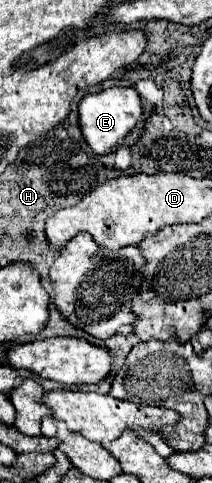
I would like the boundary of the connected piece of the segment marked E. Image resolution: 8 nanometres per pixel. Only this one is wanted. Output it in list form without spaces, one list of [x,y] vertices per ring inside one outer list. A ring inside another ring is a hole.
[[[109,88],[97,94],[87,94],[79,102],[79,128],[85,142],[95,154],[111,152],[141,118],[141,98],[135,88]]]

